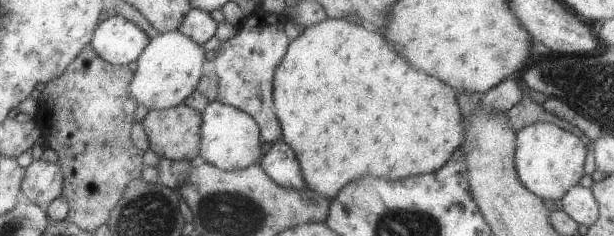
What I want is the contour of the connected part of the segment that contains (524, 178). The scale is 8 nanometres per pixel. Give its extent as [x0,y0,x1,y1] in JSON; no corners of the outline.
[515,122,586,199]

